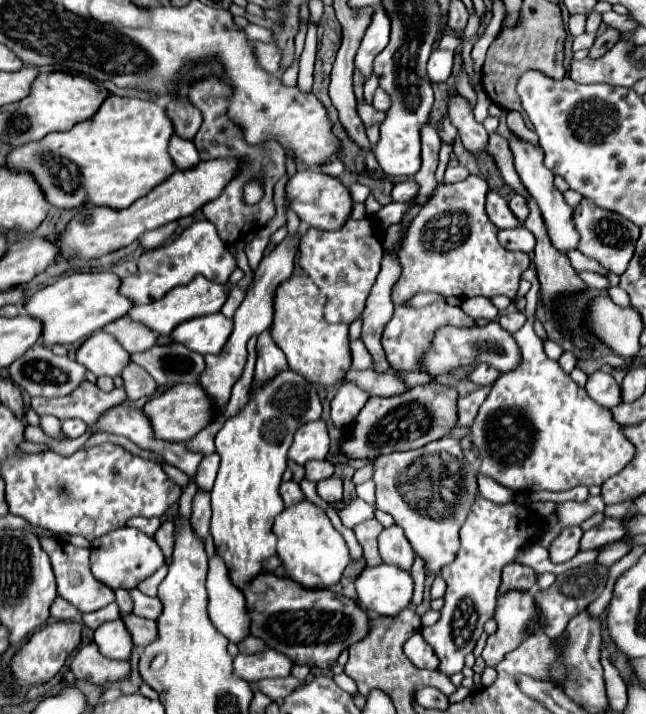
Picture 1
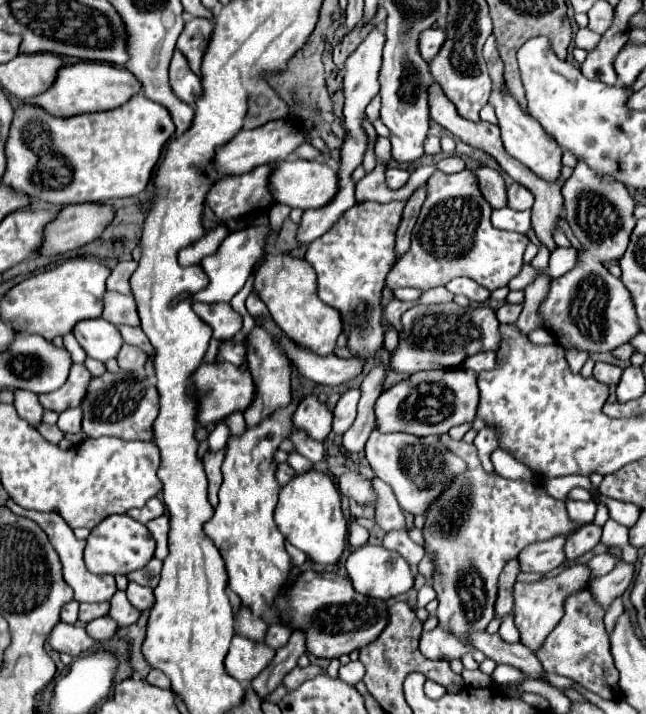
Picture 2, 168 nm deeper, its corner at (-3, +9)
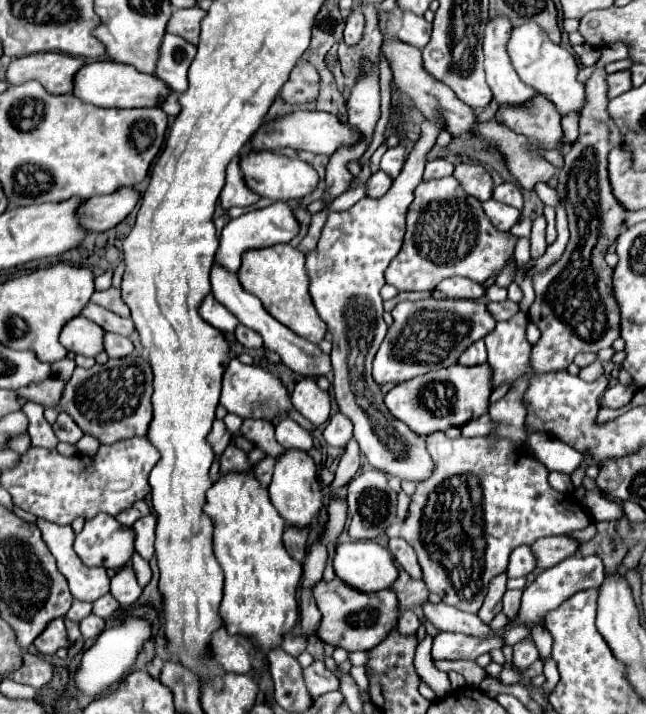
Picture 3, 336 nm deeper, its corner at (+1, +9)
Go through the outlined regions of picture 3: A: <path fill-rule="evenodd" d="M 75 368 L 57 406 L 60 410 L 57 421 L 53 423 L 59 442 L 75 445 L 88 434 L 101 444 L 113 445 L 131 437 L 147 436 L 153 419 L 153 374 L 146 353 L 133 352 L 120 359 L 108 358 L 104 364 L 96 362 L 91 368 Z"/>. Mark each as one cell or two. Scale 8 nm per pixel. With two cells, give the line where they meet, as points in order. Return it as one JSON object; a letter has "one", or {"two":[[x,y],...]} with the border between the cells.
{"A":{"two":[[60,411],[66,412],[85,433]]}}

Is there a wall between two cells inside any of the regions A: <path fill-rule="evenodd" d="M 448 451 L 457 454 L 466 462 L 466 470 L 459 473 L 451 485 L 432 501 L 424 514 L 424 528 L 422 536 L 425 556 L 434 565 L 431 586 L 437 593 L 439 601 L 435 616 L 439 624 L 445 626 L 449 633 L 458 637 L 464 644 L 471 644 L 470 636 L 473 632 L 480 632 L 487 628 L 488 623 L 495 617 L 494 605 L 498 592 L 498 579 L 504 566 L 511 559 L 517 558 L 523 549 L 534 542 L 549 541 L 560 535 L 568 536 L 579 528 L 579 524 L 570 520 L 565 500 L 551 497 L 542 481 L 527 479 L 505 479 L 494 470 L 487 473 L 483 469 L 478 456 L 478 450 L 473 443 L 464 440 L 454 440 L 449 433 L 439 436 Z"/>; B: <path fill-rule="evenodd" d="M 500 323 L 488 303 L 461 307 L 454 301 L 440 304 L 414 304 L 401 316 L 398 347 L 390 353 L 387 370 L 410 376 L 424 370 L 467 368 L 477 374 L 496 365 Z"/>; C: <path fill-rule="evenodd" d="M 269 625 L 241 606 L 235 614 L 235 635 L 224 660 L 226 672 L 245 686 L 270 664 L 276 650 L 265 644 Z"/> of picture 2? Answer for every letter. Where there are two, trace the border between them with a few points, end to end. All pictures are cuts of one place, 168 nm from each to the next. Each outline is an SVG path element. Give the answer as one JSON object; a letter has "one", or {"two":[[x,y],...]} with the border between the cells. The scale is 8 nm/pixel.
{"A":"one","B":{"two":[[494,352],[492,350],[476,351],[461,364],[462,366]]},"C":{"two":[[235,634],[250,639],[264,643]]}}

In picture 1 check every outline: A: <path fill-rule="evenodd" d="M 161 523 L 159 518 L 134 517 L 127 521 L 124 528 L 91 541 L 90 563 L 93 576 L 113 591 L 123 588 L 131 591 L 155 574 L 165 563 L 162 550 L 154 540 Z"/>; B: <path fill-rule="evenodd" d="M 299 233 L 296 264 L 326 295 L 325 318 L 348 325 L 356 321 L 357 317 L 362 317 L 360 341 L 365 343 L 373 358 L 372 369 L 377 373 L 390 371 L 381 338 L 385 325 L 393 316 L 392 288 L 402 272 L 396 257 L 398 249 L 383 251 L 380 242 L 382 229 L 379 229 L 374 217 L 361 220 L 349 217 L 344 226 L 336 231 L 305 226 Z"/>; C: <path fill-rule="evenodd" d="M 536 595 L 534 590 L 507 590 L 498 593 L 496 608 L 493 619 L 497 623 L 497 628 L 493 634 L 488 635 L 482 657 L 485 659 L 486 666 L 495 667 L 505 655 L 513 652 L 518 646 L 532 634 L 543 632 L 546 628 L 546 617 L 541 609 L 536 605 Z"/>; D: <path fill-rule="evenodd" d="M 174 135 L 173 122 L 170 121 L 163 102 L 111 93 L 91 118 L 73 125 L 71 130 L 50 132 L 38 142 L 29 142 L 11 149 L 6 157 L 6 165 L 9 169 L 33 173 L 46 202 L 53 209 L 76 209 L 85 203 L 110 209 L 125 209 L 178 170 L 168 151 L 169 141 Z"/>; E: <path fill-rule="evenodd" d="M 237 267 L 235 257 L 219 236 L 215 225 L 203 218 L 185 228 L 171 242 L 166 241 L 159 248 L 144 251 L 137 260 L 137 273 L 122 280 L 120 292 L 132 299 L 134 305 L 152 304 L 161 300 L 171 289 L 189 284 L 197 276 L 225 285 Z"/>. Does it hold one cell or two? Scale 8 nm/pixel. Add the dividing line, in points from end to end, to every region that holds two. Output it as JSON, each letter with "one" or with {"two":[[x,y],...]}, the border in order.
{"A":{"two":[[126,525],[140,529],[153,537]]},"B":{"two":[[384,252],[379,264],[379,271],[361,311],[362,316]]},"C":"one","D":"one","E":"one"}

